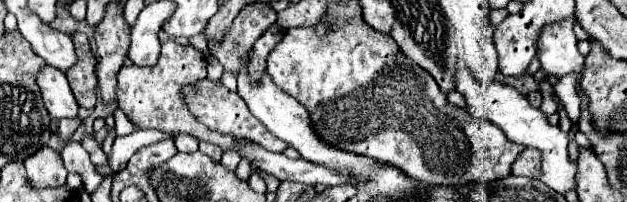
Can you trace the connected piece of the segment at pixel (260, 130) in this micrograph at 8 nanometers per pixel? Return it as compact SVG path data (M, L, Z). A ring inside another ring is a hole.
M202 79L196 85L182 87L180 93L182 93L182 99L184 99L186 107L190 109L190 113L194 113L198 117L198 121L208 128L251 140L262 145L262 147L266 147L268 151L274 151L274 153L282 153L288 147L284 141L280 141L276 135L272 135L268 129L264 129L264 125L248 111L248 107L240 105L240 97L229 91L221 82L212 83L208 79Z

